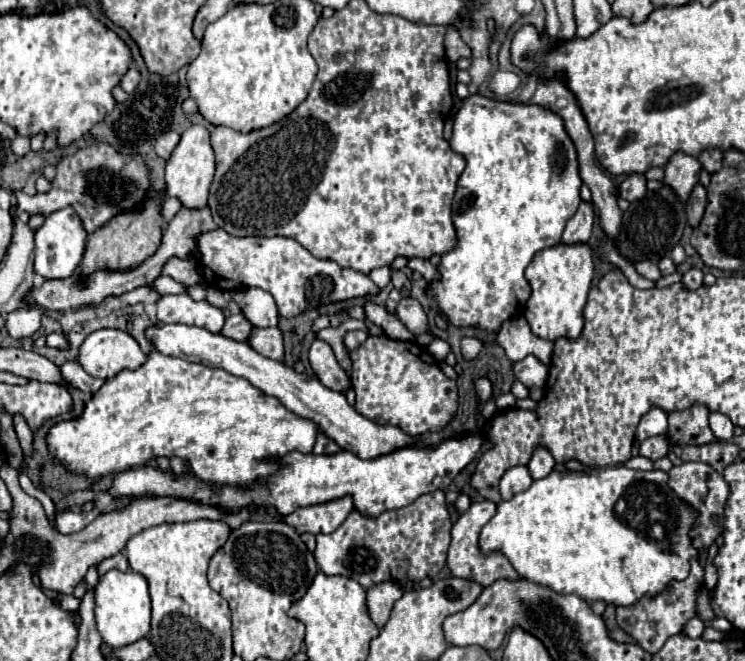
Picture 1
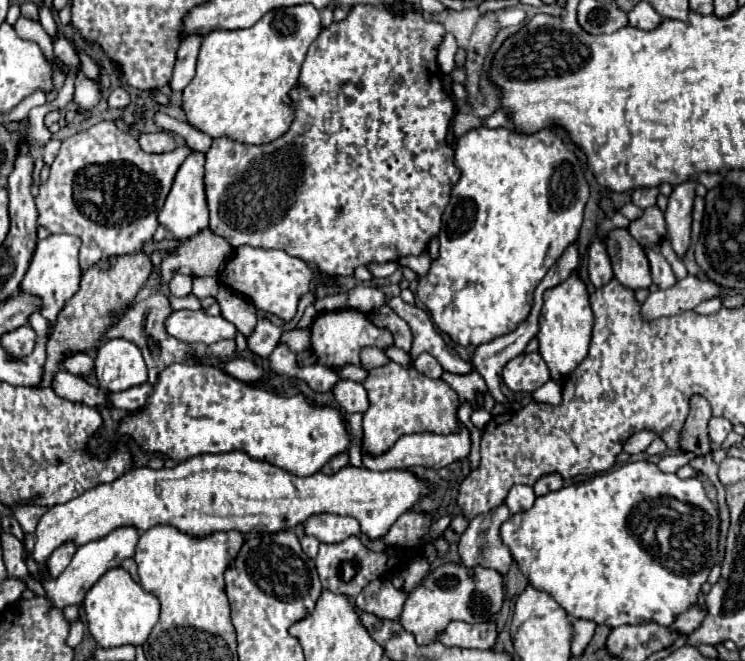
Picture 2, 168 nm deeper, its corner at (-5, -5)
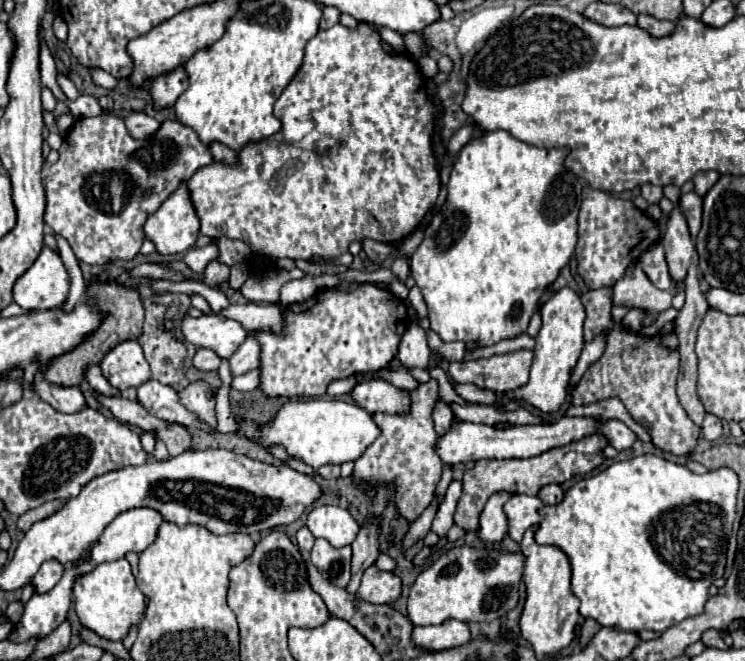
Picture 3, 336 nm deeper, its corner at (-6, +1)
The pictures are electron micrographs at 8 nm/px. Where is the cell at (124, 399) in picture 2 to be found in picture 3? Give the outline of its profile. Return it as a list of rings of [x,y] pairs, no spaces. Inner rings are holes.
[[[148,380],[136,388],[136,398],[152,416],[160,420],[182,426],[196,426],[200,430],[210,432],[206,424],[202,426],[202,422],[198,422],[198,418],[180,404],[176,390],[172,386],[160,384],[158,380]]]

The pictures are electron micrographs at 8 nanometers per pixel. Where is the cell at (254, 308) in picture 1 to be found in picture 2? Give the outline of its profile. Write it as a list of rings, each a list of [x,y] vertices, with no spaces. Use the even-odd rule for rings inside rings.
[[[259,320],[253,334],[247,338],[247,348],[249,352],[253,352],[255,356],[267,360],[271,350],[277,346],[281,336],[281,328],[273,326],[269,320]]]

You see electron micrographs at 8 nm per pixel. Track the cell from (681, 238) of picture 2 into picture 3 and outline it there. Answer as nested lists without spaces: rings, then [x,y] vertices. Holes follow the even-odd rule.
[[[674,204],[674,210],[668,214],[666,230],[660,242],[666,250],[666,262],[672,280],[684,280],[690,268],[690,260],[694,256],[694,242],[690,238],[690,230],[680,210],[680,204]]]

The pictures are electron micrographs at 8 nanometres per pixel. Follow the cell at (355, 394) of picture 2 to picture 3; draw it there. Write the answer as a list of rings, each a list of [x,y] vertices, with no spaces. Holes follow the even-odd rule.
[[[364,380],[358,382],[350,396],[354,402],[368,410],[370,414],[374,412],[386,412],[386,414],[398,414],[398,412],[408,412],[408,394],[384,380]]]

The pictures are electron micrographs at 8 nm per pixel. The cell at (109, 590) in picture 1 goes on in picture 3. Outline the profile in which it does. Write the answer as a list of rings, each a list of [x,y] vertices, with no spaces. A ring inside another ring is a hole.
[[[124,558],[98,564],[90,574],[80,576],[74,584],[74,606],[82,626],[106,640],[126,638],[130,628],[138,626],[146,614],[144,594],[138,590],[130,564]]]

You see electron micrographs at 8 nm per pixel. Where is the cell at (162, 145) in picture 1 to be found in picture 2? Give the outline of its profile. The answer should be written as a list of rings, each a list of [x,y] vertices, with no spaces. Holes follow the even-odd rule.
[[[153,132],[153,134],[139,134],[139,146],[145,152],[169,152],[171,148],[175,148],[175,140],[167,134],[167,132]]]

